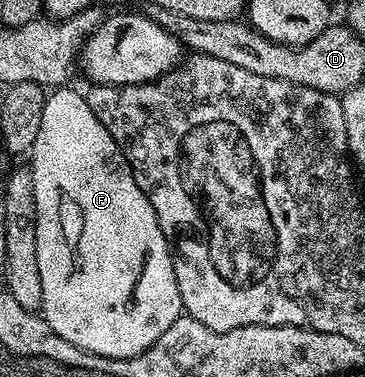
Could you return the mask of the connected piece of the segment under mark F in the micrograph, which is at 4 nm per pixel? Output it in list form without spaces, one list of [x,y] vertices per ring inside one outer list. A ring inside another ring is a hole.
[[[56,88],[45,97],[42,108],[42,128],[38,128],[38,140],[34,140],[30,151],[30,169],[34,180],[34,200],[36,201],[36,231],[38,232],[38,272],[42,272],[42,304],[40,310],[44,321],[54,328],[62,340],[74,344],[79,350],[97,354],[103,358],[136,358],[146,348],[174,324],[174,320],[182,317],[184,305],[178,292],[178,280],[174,276],[172,247],[169,246],[162,228],[158,224],[158,216],[142,188],[138,188],[138,180],[134,180],[132,166],[126,156],[118,148],[114,136],[106,132],[102,120],[94,116],[87,97],[83,93],[69,88]]]

